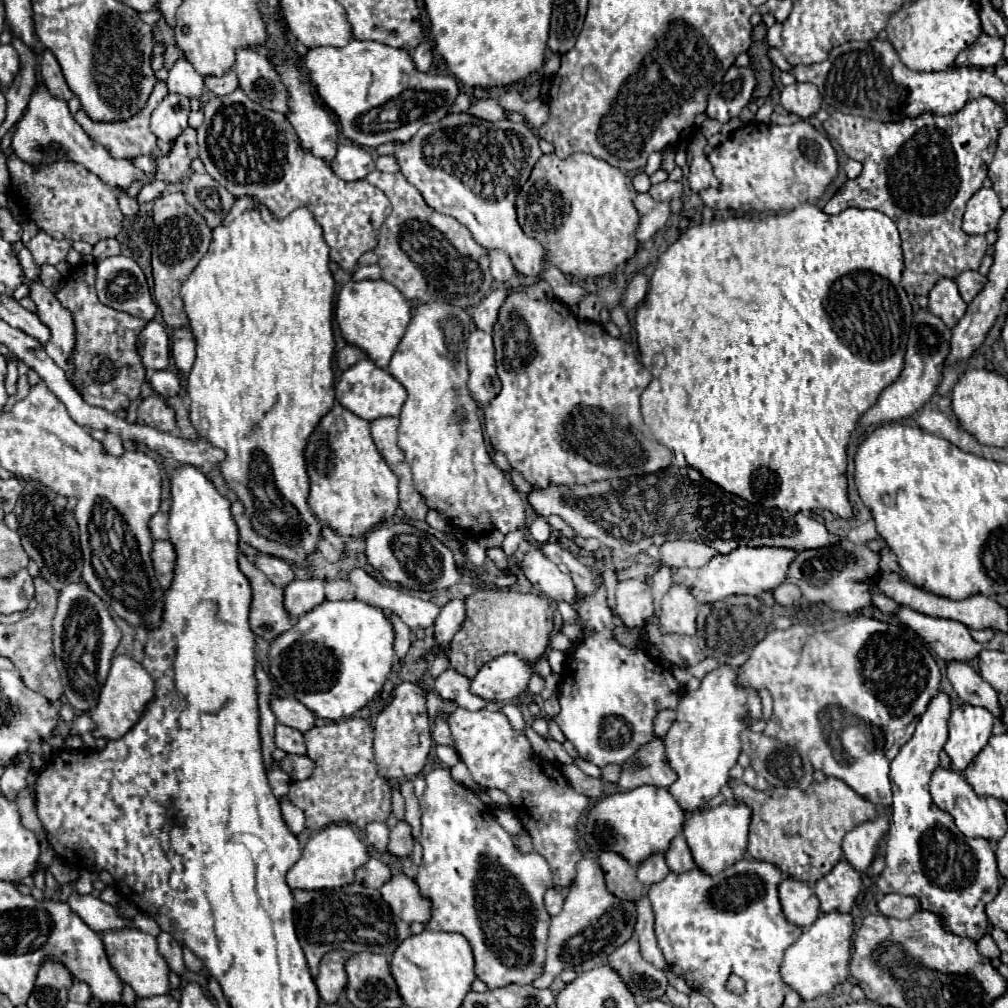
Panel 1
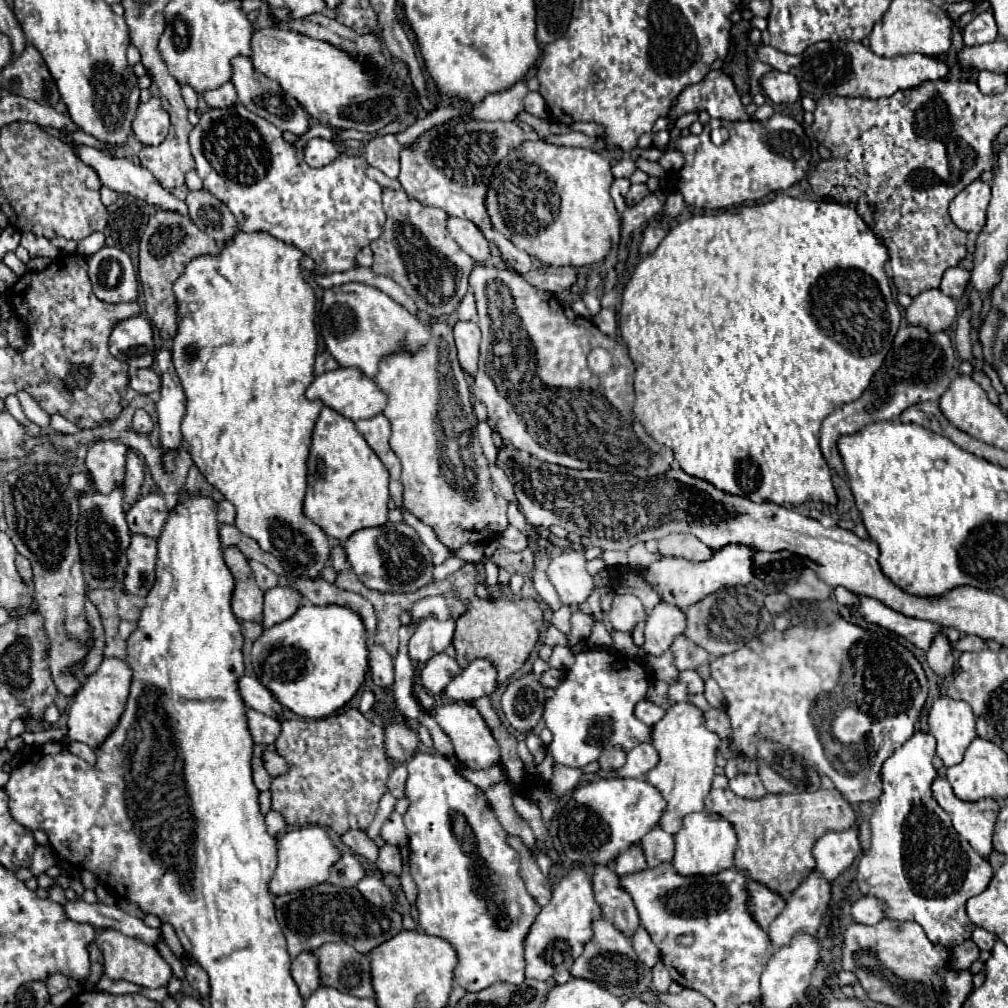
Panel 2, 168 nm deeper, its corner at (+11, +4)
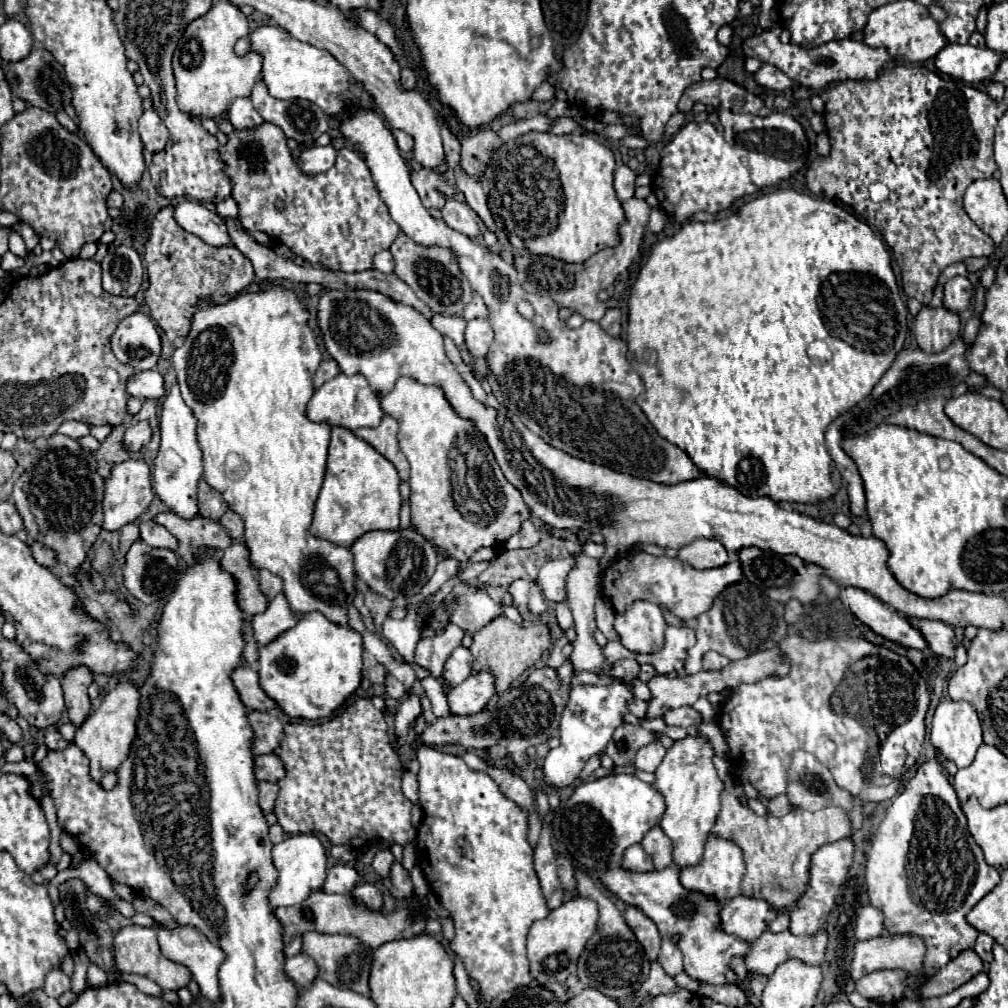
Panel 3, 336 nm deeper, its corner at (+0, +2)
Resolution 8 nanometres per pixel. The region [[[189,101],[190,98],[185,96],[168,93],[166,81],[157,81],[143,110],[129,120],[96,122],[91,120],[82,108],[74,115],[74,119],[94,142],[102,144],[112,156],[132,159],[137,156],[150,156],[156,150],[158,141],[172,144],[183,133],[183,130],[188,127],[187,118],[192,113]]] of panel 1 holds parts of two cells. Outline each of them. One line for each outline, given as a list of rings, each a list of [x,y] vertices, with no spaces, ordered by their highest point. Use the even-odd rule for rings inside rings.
[[[157,81],[154,86],[153,93],[150,98],[148,98],[147,104],[140,110],[136,116],[129,118],[125,121],[115,121],[115,122],[96,122],[91,120],[84,110],[79,109],[74,115],[75,122],[85,130],[85,133],[92,138],[94,142],[102,144],[103,147],[109,151],[115,158],[126,158],[132,159],[137,156],[151,155],[157,148],[157,137],[155,134],[151,133],[150,130],[150,118],[151,114],[154,112],[155,107],[159,105],[159,102],[163,100],[163,97],[168,93],[166,81]]]
[[[167,93],[163,97],[163,100],[159,102],[159,105],[155,107],[154,112],[151,114],[150,118],[150,130],[151,133],[155,134],[158,141],[172,144],[176,138],[179,137],[183,130],[188,127],[189,114],[191,112],[190,98],[185,98],[179,94]]]

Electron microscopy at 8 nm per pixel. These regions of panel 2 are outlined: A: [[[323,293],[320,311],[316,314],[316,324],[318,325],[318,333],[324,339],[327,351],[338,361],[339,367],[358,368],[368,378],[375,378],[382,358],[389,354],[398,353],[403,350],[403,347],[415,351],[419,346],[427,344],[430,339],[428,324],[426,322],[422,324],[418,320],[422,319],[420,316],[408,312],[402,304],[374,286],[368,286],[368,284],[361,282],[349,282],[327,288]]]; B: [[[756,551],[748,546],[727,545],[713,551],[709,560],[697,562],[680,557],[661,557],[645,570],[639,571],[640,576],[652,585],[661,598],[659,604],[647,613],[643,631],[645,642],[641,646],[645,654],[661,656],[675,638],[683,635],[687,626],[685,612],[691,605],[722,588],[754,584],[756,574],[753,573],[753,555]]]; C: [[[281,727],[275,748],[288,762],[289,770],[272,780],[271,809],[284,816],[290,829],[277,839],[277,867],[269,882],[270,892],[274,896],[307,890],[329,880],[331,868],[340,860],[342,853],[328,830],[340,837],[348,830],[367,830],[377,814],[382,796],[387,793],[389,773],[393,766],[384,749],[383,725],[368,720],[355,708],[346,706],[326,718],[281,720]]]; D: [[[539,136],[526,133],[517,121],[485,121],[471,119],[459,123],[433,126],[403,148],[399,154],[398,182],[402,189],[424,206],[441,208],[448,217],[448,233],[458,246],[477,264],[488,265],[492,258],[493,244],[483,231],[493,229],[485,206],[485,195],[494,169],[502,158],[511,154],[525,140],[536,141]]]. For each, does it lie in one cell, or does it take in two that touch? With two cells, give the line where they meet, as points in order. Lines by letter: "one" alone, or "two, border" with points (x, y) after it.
A: one
B: two, border (661, 601), (668, 601), (676, 605), (684, 613)
C: two, border (290, 828), (307, 824), (324, 824), (329, 828)
D: two, border (449, 216), (454, 215), (469, 219), (482, 232)

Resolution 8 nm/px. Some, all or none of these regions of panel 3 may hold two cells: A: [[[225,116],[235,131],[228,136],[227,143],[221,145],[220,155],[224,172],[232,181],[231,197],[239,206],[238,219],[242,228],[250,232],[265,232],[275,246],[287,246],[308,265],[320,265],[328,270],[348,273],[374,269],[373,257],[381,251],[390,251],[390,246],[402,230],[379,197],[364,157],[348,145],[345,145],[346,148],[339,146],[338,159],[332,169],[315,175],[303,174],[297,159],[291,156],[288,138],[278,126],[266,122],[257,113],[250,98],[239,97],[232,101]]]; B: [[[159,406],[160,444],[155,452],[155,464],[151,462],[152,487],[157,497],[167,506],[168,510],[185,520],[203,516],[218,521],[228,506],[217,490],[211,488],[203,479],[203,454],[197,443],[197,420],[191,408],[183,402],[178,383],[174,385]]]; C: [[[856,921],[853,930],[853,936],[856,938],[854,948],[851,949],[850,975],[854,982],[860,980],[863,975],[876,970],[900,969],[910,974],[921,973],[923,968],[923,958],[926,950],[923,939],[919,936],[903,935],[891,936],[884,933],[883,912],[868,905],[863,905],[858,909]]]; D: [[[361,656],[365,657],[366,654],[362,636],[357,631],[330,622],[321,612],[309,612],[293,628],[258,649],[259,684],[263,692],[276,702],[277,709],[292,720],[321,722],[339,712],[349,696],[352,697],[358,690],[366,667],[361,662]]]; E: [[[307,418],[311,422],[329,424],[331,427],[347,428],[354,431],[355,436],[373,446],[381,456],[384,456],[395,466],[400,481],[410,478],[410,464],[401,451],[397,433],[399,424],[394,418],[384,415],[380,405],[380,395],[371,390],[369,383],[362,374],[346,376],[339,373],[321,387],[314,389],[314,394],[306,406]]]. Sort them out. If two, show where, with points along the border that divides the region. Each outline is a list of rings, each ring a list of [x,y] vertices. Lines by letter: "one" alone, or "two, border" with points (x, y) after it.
A: two, border (265, 122), (253, 128), (239, 128), (235, 130)
B: two, border (202, 477), (198, 482), (196, 491), (200, 514)
C: two, border (884, 934), (870, 939), (856, 941)
D: one
E: two, border (384, 415), (376, 426), (359, 427), (354, 431)

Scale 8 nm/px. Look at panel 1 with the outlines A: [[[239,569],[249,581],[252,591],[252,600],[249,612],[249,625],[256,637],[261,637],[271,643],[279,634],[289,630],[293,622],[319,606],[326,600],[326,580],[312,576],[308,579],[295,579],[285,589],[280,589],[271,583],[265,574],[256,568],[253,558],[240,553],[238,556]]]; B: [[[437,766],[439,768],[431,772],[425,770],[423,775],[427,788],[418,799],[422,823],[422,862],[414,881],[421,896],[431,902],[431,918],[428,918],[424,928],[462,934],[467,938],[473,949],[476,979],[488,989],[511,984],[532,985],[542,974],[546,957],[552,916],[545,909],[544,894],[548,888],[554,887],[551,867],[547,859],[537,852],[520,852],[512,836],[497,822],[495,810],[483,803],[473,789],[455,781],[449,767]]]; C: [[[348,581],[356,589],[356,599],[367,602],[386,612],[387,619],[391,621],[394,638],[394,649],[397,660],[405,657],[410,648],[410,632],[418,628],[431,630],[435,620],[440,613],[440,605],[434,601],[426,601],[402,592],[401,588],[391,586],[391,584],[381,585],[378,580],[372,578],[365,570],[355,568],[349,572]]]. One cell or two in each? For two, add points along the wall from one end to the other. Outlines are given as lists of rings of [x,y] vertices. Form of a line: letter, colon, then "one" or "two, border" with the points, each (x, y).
A: two, border (284, 589), (282, 606), (293, 621)
B: one
C: two, border (386, 612), (391, 611), (394, 613), (411, 630)

